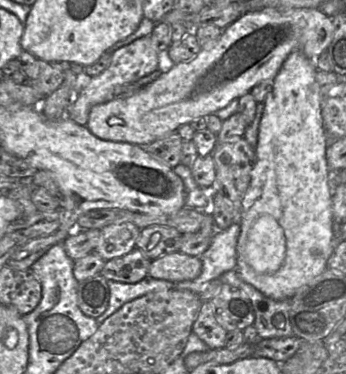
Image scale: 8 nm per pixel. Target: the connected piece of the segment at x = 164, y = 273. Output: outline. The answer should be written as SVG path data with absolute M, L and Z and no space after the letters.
M177 251L151 261L148 276L179 283L197 278L201 271L202 261L200 257L186 255Z

